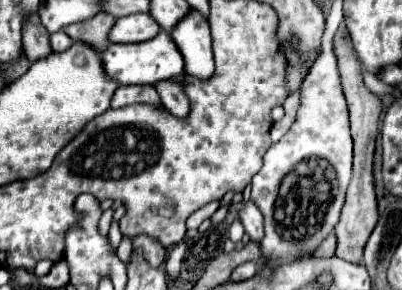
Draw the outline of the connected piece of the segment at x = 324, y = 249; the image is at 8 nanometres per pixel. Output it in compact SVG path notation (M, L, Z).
M332 231L332 233L314 249L314 253L310 253L310 255L306 255L306 257L332 257L334 251L336 251L336 235L334 235L334 231Z

